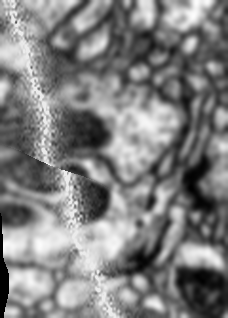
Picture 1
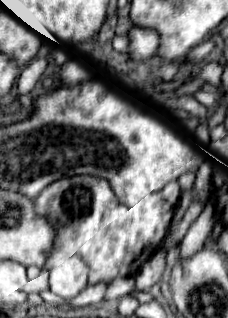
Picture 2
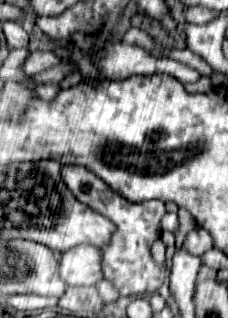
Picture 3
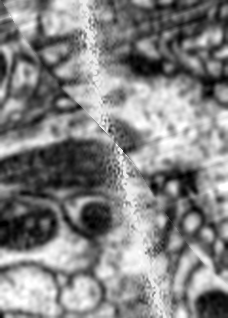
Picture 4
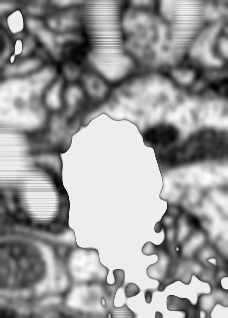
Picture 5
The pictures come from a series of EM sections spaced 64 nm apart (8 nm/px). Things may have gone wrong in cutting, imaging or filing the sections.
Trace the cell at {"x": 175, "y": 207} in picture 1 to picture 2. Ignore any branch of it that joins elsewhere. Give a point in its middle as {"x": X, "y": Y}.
{"x": 199, "y": 233}

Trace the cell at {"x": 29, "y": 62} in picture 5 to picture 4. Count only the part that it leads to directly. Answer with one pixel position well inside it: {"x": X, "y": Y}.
{"x": 58, "y": 53}

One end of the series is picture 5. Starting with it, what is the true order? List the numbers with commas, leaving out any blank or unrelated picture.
5, 3, 4, 2, 1

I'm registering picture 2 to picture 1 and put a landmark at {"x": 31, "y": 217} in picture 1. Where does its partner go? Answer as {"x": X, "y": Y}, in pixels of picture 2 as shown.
{"x": 4, "y": 215}

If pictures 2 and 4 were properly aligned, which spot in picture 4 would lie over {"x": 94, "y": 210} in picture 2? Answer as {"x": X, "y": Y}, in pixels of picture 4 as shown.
{"x": 114, "y": 228}

